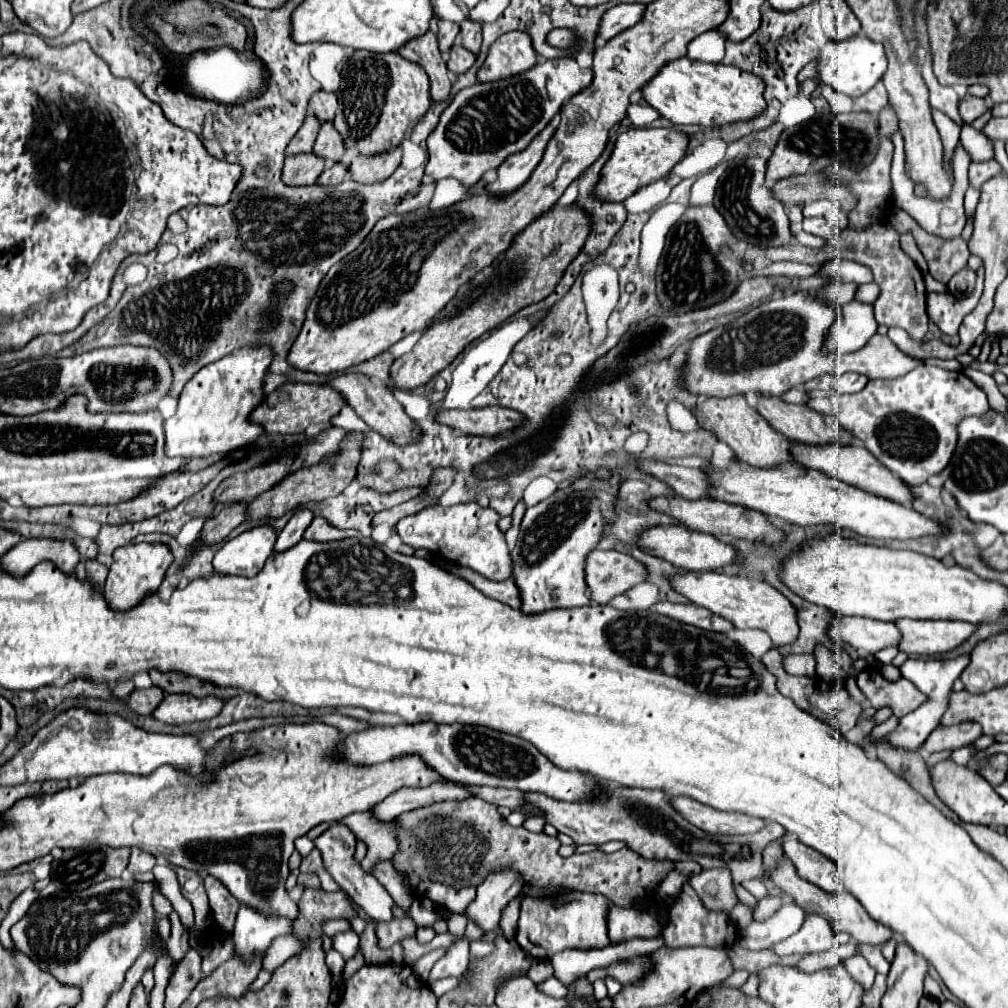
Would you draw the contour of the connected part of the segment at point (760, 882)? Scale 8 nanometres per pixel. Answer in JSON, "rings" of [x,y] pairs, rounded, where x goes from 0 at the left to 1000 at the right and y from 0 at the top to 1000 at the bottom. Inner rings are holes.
{"rings":[[[743,872],[739,876],[739,882],[749,890],[749,892],[755,892],[761,888],[761,876],[759,872]]]}

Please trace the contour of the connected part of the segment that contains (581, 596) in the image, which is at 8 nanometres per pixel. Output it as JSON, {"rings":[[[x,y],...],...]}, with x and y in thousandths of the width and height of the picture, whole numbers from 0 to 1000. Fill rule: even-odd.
{"rings":[[[580,469],[570,473],[568,477],[563,477],[557,481],[547,493],[535,497],[533,501],[525,503],[521,507],[521,513],[517,517],[517,527],[513,535],[513,543],[507,547],[509,553],[509,572],[517,586],[517,606],[521,608],[537,608],[543,604],[553,602],[580,602],[586,598],[582,578],[580,578],[580,555],[582,551],[592,543],[592,539],[598,533],[600,521],[604,521],[602,513],[596,509],[596,501],[602,499],[606,505],[612,499],[612,473],[592,473],[592,469]]]}

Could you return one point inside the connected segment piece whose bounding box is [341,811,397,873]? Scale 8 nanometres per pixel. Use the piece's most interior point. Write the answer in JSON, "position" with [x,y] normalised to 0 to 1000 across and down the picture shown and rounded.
{"position":[377,832]}

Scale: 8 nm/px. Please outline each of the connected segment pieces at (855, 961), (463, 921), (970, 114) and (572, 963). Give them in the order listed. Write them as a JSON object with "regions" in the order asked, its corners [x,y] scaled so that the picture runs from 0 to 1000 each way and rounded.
{"regions":[[[[854,947],[842,949],[842,951],[838,951],[838,959],[840,959],[842,967],[844,967],[850,975],[854,975],[854,979],[856,979],[858,983],[862,983],[862,981],[866,979],[868,961],[860,955],[858,949],[854,949]]],[[[451,906],[451,908],[447,908],[447,910],[445,910],[443,918],[445,918],[445,924],[447,924],[449,928],[457,930],[457,928],[459,928],[459,924],[461,924],[461,918],[463,918],[463,910],[461,910],[461,908],[457,908],[457,906]]],[[[957,94],[957,96],[953,98],[953,102],[951,102],[951,110],[953,110],[953,116],[955,116],[957,124],[965,122],[977,108],[979,108],[977,98],[963,96],[963,94]]],[[[650,930],[650,932],[628,932],[614,936],[614,938],[604,938],[600,941],[588,941],[588,943],[563,941],[563,943],[553,945],[547,951],[549,961],[551,961],[549,967],[561,979],[566,979],[570,973],[574,973],[586,961],[602,959],[607,955],[624,951],[624,947],[640,947],[654,939],[658,939],[658,932]]]]}

